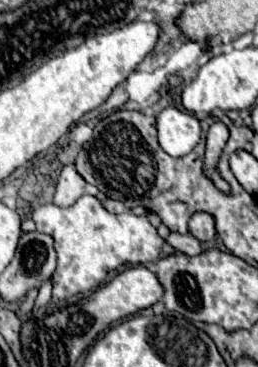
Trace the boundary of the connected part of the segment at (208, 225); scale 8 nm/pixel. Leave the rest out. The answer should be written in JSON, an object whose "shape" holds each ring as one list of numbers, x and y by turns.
{"shape":[[199,211,189,219,189,233,197,237,201,243,209,243,215,239,215,221,211,213]]}

